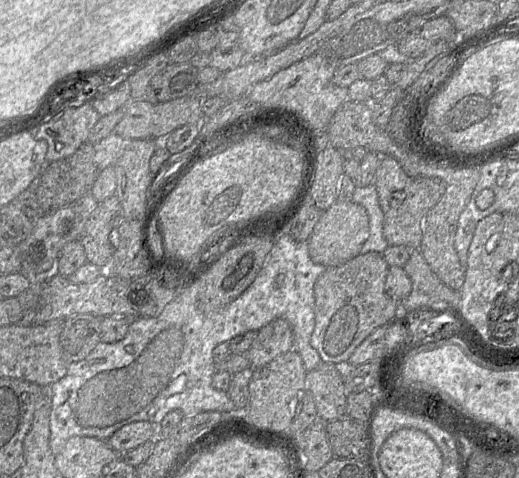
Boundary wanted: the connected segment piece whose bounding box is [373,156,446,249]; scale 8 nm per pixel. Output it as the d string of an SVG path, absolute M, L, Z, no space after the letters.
M380 156L373 184L383 212L383 236L388 245L418 249L423 234L423 219L443 195L445 182L438 177L412 178L394 158Z

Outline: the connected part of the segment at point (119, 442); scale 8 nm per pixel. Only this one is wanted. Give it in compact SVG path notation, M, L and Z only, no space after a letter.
M137 421L118 429L107 440L107 443L117 453L124 453L147 441L153 441L156 437L156 425L148 421Z

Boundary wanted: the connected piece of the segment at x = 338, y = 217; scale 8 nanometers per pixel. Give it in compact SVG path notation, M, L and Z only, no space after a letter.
M336 200L321 213L307 242L311 260L325 267L339 266L360 254L369 237L369 218L366 209L353 201Z

